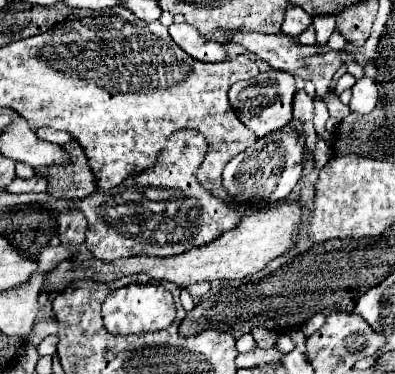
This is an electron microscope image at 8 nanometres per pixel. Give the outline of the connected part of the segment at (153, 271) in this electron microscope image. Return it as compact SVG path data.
M282 203L268 211L256 211L254 215L242 219L238 223L238 227L226 231L218 239L214 239L202 247L194 247L192 251L186 251L182 255L174 255L174 257L132 255L132 257L114 259L114 261L100 261L100 259L70 261L70 259L64 259L52 271L44 273L42 293L58 293L58 291L66 289L68 285L74 285L80 279L108 283L108 281L122 279L126 275L148 275L152 279L176 283L178 287L188 287L188 285L200 283L200 281L242 279L242 277L254 275L268 261L286 253L294 245L294 235L300 233L298 225L300 225L300 207L296 203Z

